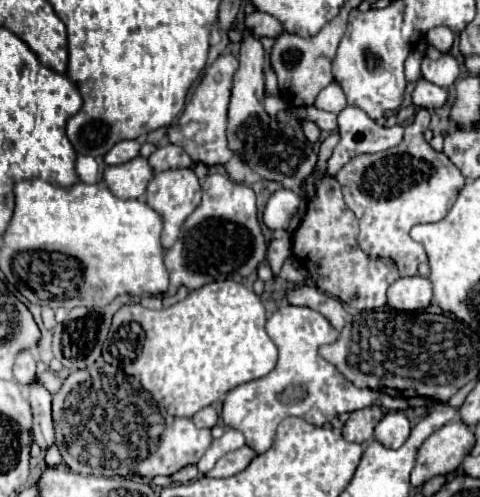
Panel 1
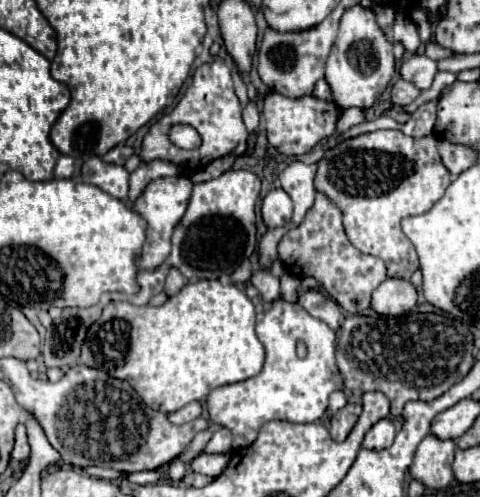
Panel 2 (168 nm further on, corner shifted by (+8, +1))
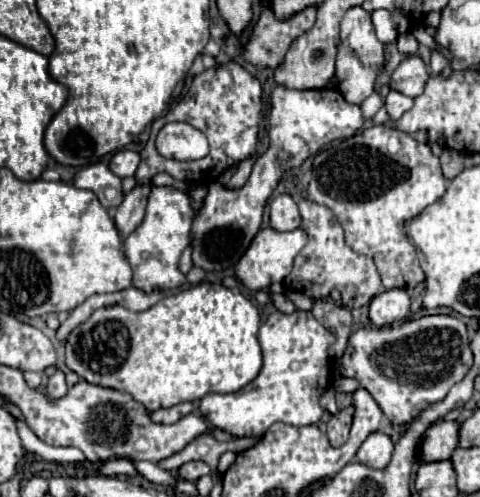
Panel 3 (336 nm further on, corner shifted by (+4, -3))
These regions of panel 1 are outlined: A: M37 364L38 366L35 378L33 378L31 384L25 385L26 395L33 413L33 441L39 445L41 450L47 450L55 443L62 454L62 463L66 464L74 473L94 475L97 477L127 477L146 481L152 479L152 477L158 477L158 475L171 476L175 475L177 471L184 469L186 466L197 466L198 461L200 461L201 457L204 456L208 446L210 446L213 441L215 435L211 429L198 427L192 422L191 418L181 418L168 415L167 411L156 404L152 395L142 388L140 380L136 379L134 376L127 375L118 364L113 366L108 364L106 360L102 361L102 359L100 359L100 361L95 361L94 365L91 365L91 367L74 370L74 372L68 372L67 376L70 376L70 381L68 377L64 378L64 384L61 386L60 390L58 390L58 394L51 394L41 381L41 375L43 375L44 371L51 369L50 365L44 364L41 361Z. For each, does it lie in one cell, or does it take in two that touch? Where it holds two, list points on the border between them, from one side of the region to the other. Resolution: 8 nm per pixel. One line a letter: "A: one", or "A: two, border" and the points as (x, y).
A: two, border (53, 394), (51, 399), (51, 415), (55, 442)

